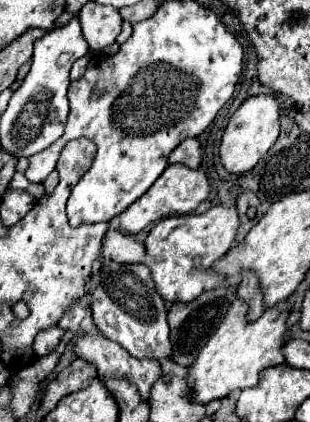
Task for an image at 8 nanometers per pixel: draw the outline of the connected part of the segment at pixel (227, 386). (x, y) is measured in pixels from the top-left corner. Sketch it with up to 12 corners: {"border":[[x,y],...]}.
{"border":[[235,299],[189,367],[195,403],[255,387],[285,363],[289,305],[255,323]]}

